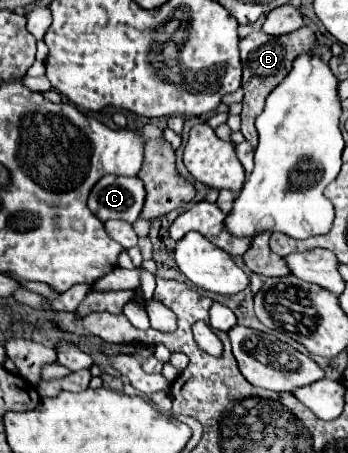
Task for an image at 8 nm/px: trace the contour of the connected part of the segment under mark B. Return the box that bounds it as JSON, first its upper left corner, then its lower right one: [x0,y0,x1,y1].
[240,27,316,145]

